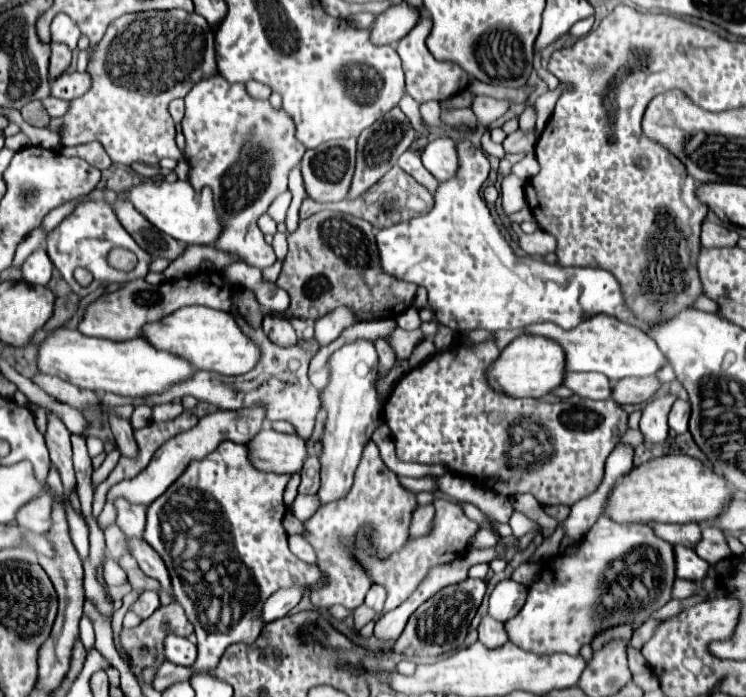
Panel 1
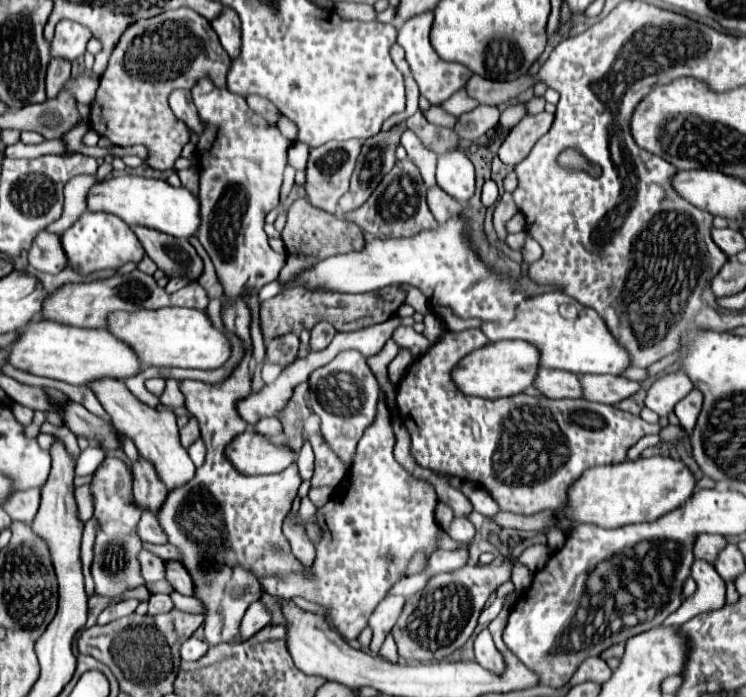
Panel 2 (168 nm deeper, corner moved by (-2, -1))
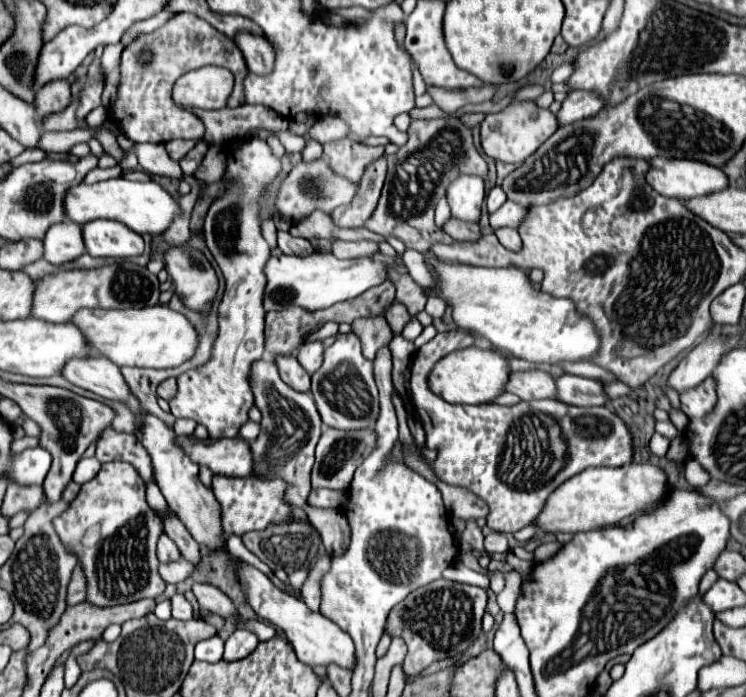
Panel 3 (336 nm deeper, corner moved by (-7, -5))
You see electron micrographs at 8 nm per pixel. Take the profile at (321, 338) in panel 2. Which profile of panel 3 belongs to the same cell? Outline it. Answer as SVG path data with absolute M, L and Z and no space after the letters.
M313 341L313 343L305 343L299 353L297 353L297 359L299 363L305 367L305 371L309 375L313 375L321 363L323 363L323 353L325 353L325 347L321 341Z

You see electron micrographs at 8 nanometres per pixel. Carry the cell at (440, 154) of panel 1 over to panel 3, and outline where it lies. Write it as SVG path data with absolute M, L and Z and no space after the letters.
M459 175L447 187L451 215L457 219L479 221L483 199L485 199L483 179L477 175Z

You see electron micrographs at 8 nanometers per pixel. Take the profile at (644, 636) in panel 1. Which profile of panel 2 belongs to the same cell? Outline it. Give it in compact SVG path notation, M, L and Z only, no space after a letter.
M696 559L692 565L692 577L698 583L698 589L694 595L682 601L680 609L676 609L664 625L684 625L690 617L700 615L710 609L724 607L726 603L726 583L722 577L714 571L714 567L706 561Z

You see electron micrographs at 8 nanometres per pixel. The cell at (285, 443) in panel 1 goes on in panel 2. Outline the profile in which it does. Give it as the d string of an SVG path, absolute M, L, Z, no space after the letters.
M252 429L236 435L224 453L226 459L244 475L278 473L294 461L294 451L254 433Z

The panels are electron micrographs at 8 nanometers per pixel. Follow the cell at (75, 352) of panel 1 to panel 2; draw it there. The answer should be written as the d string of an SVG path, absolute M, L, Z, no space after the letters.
M30 321L18 335L18 339L10 345L6 361L16 369L28 371L32 375L52 377L58 381L66 381L70 385L86 385L100 377L126 379L136 375L142 365L134 351L118 341L108 331L94 331L82 327L70 327L54 321Z

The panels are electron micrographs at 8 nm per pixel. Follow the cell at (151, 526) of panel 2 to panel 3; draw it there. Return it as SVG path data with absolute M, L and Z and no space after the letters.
M163 533L159 537L159 543L157 543L157 557L163 561L163 563L169 563L169 561L177 561L181 555L179 555L179 549L175 547L175 543Z

